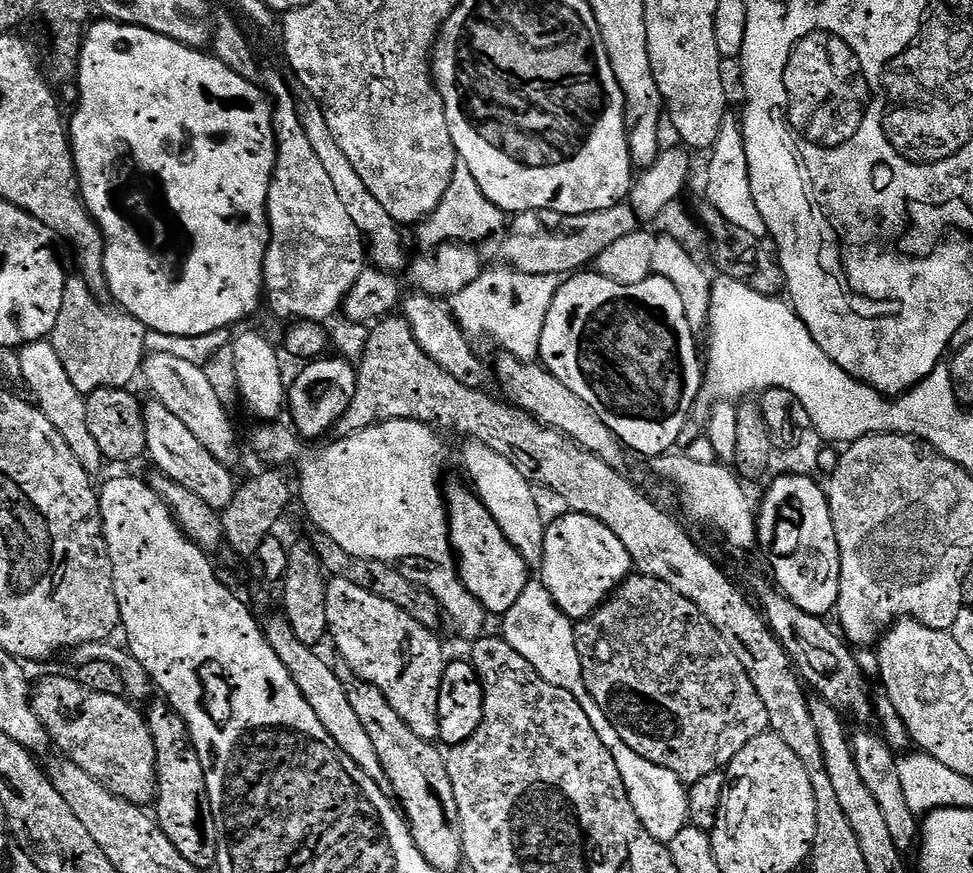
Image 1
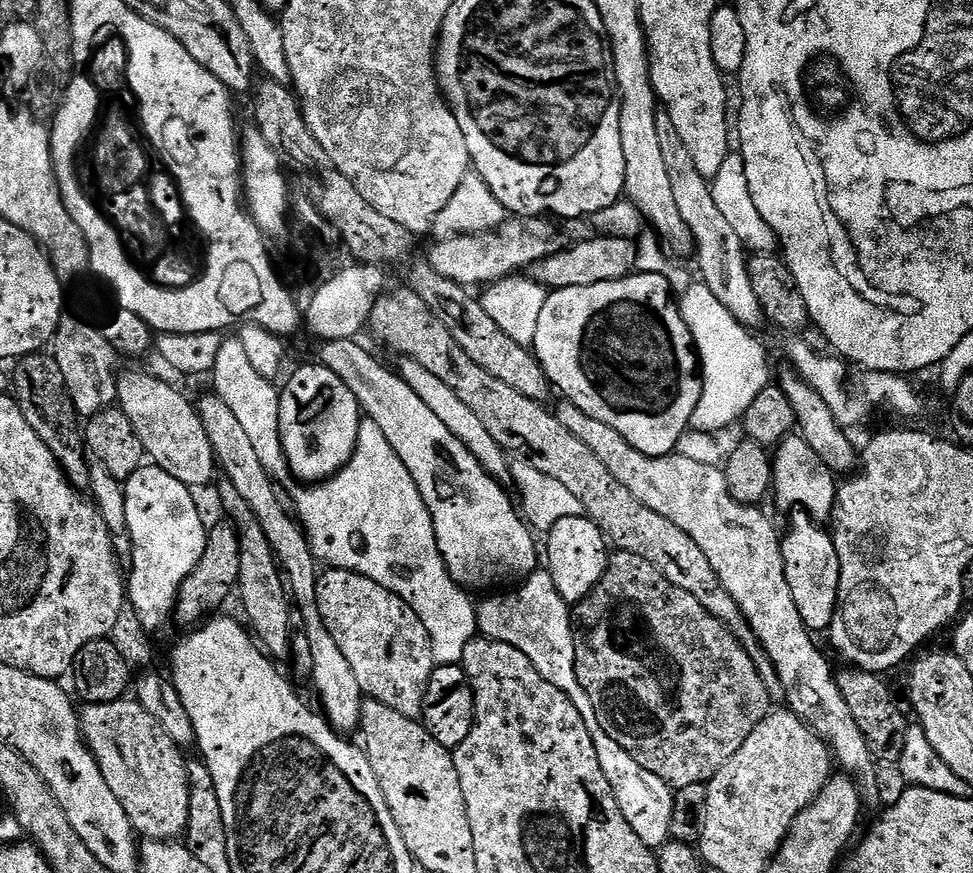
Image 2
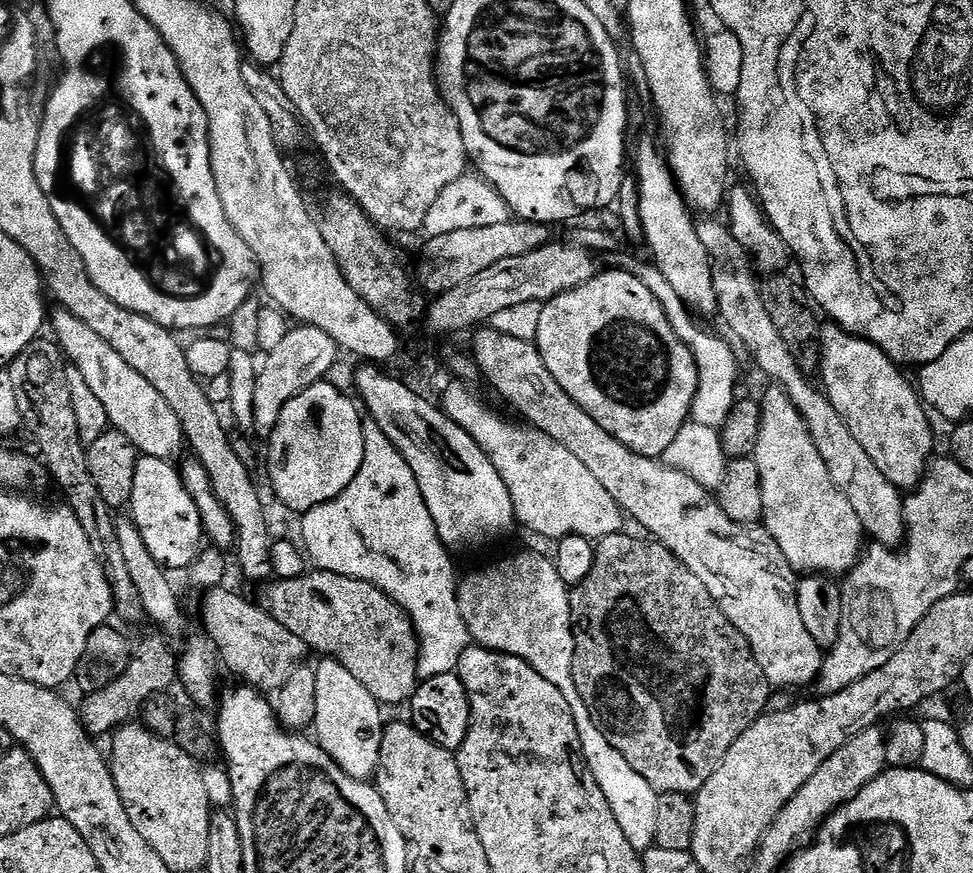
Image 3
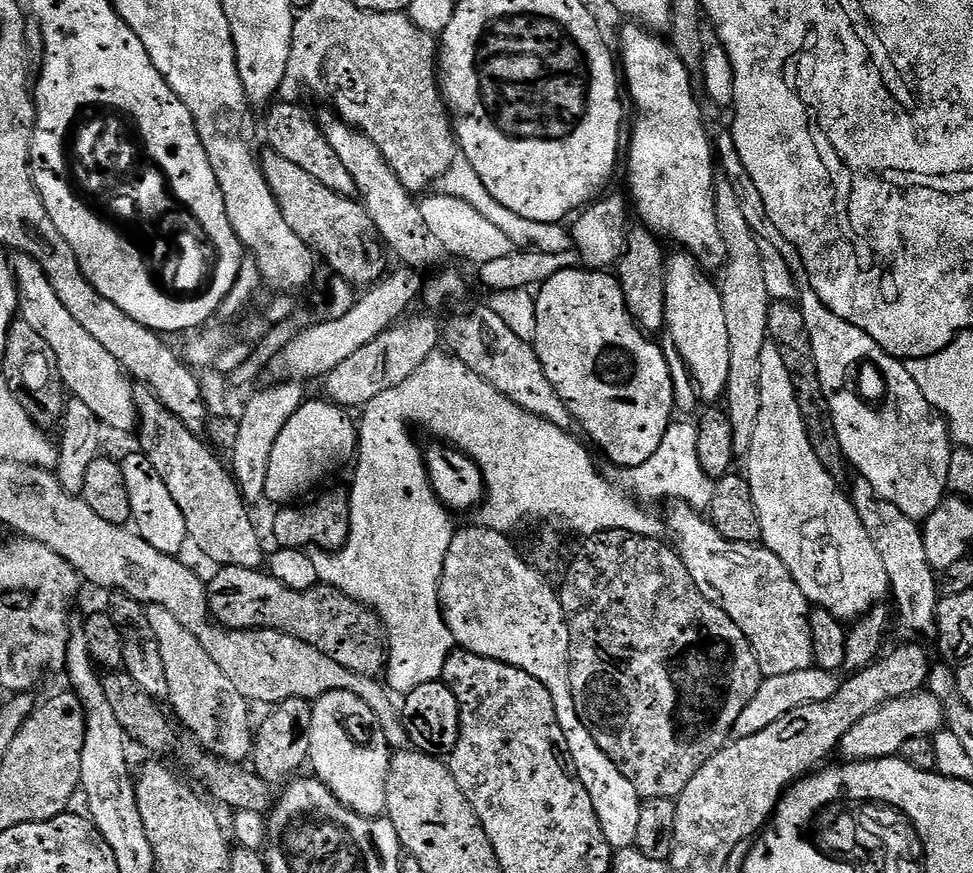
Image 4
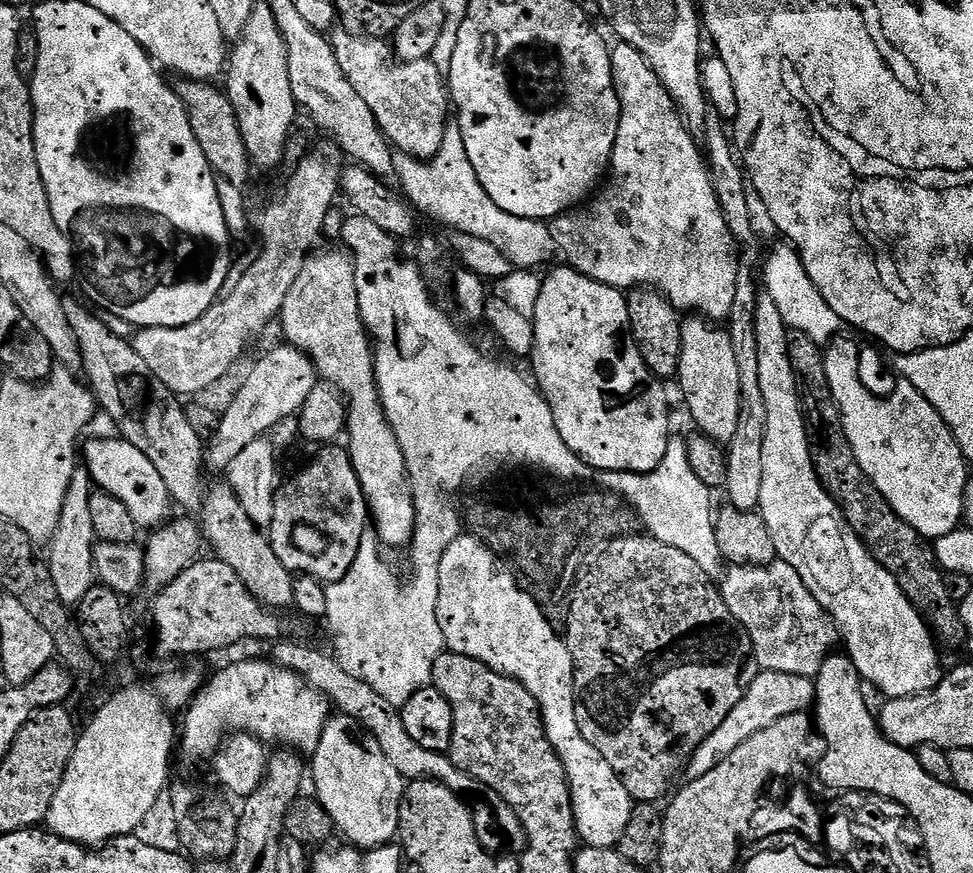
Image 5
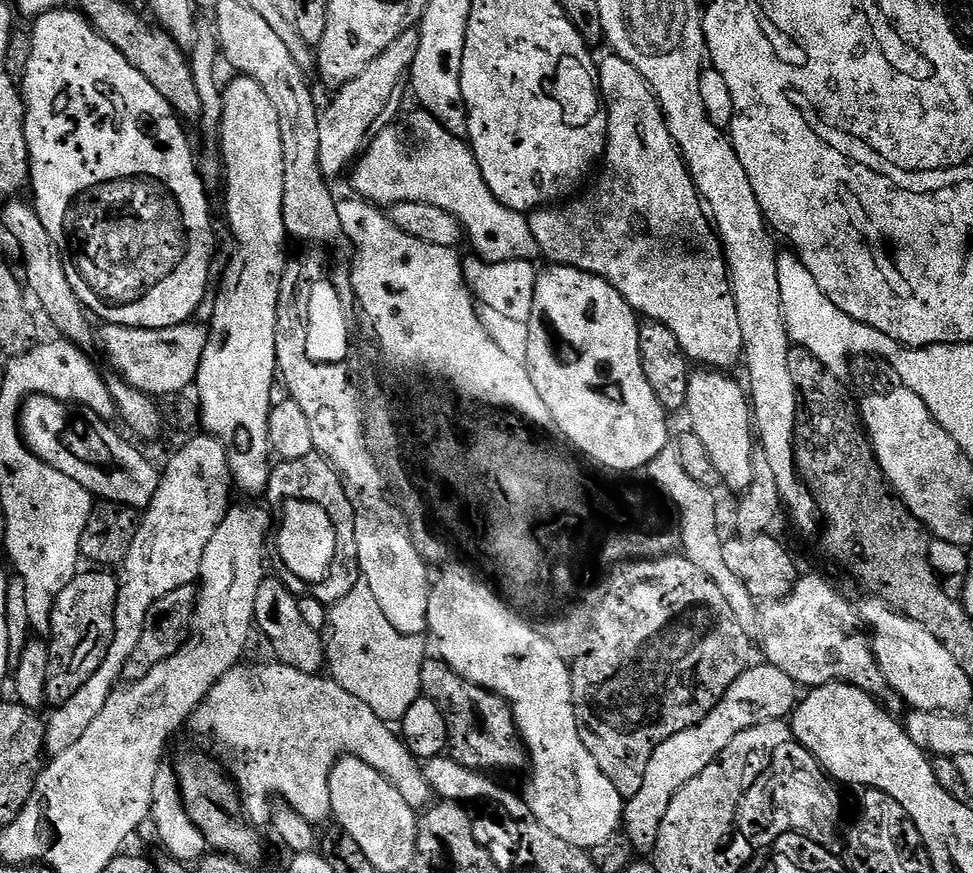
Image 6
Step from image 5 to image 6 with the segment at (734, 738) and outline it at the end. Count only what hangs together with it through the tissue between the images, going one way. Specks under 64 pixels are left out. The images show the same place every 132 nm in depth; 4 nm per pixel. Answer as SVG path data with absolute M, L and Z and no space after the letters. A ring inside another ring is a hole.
M767 662L753 663L742 675L722 694L718 706L702 718L694 726L682 730L682 734L674 734L674 738L666 738L658 750L650 758L650 766L646 766L646 778L642 778L642 790L638 794L627 797L624 805L624 819L622 821L623 835L630 838L633 849L637 853L652 853L658 842L658 826L662 826L662 817L666 815L666 806L690 782L690 778L698 778L710 762L742 734L742 730L750 730L762 722L783 720L791 717L797 703L798 685L790 678L790 674L782 674L772 664Z

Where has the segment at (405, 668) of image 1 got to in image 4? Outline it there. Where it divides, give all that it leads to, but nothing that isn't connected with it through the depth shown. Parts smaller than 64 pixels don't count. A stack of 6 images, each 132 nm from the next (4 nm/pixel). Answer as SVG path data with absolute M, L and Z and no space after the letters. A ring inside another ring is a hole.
M229 564L221 567L220 572L213 580L207 581L208 585L208 610L211 619L215 620L216 623L221 624L224 628L233 628L234 630L254 630L255 628L273 628L278 630L282 634L290 634L294 638L298 638L302 642L306 642L310 646L314 646L318 650L322 650L322 654L326 654L330 658L334 658L334 662L341 663L342 666L346 666L348 670L354 670L358 674L363 676L375 676L379 677L381 673L385 671L388 663L388 637L384 630L384 623L380 621L379 616L376 615L372 609L367 608L364 604L359 604L354 598L350 598L346 594L342 594L336 588L330 588L326 584L319 583L315 588L308 589L305 592L302 590L292 590L289 586L283 584L278 578L272 576L267 571L261 570L260 568L243 568L237 564Z

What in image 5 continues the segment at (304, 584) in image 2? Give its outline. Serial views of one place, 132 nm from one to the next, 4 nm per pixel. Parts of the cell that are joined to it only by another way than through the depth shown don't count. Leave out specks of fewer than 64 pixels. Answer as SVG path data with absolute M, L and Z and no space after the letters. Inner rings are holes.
M336 714L322 730L315 752L310 756L310 780L316 783L314 796L333 820L335 831L345 836L349 845L361 850L383 848L397 839L400 831L400 800L404 796L406 781L390 766L382 746L354 718Z

